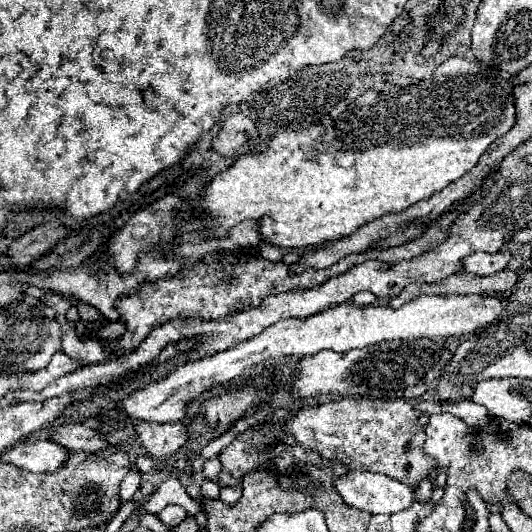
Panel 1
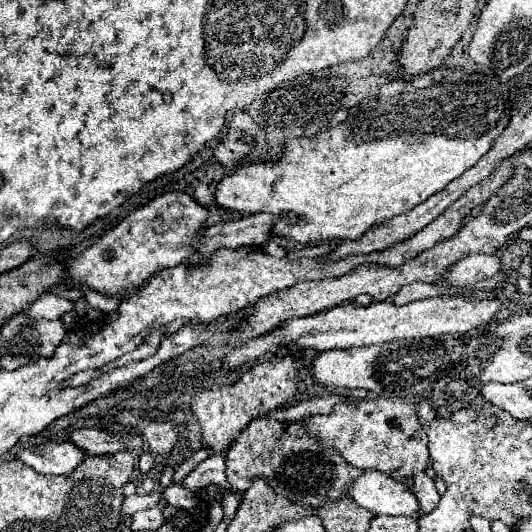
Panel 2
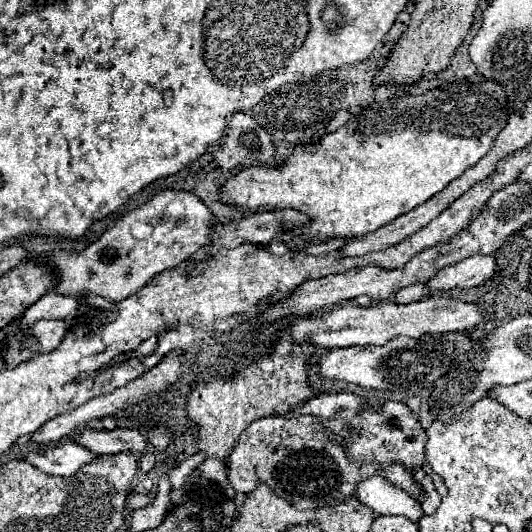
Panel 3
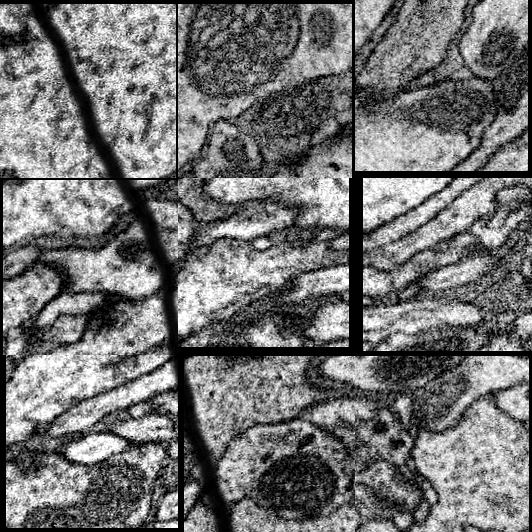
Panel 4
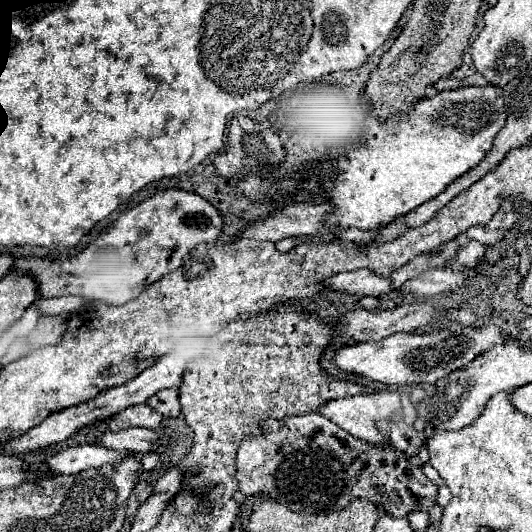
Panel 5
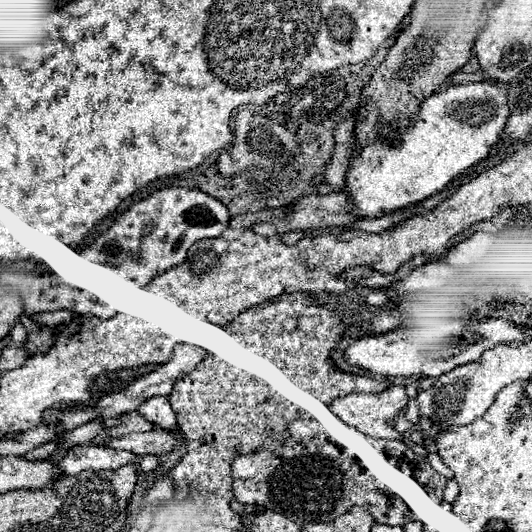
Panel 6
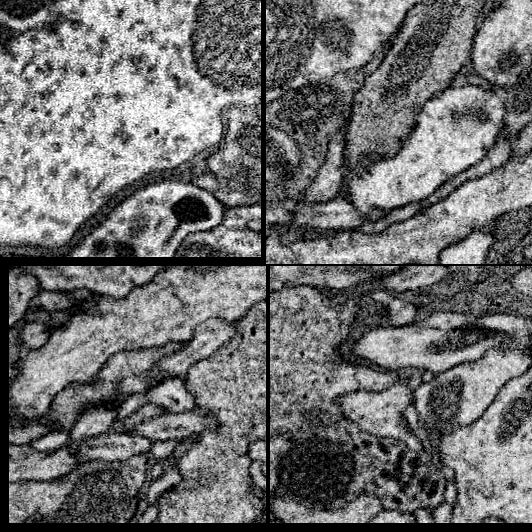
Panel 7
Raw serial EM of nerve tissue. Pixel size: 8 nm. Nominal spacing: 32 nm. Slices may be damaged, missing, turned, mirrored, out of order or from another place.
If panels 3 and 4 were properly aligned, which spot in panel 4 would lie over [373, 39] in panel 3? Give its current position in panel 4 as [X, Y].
[361, 35]

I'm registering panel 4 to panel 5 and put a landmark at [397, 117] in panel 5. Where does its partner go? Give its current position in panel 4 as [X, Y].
[384, 113]

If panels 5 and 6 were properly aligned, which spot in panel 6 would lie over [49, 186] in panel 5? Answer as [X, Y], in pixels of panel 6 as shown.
[51, 183]

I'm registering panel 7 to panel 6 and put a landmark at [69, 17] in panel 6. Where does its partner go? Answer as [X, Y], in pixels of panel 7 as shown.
[62, 11]

